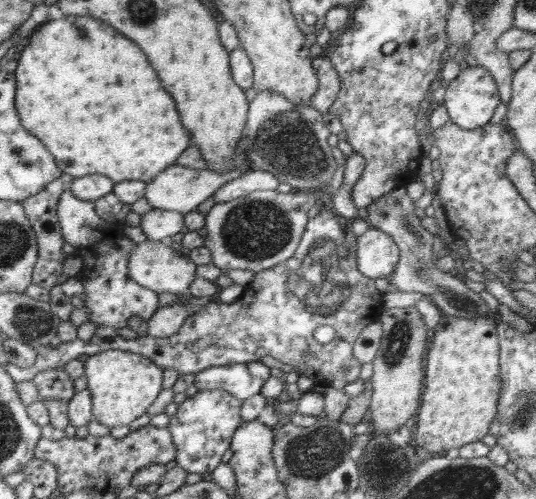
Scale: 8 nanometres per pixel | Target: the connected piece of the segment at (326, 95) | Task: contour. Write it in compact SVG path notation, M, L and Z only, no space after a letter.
M325 56L312 58L312 65L317 77L319 77L319 88L313 96L310 107L322 114L327 114L339 95L341 77L333 67L333 63L329 62L329 59Z

